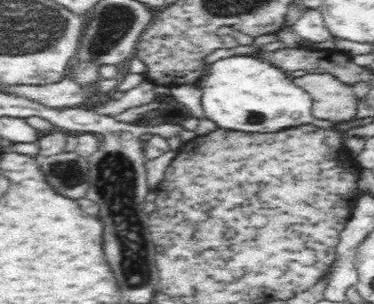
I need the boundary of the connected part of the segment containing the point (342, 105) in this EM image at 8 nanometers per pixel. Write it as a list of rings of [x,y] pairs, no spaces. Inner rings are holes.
[[[335,74],[292,76],[292,81],[312,98],[312,116],[329,123],[348,121],[356,115],[357,98],[350,84],[342,83]]]

